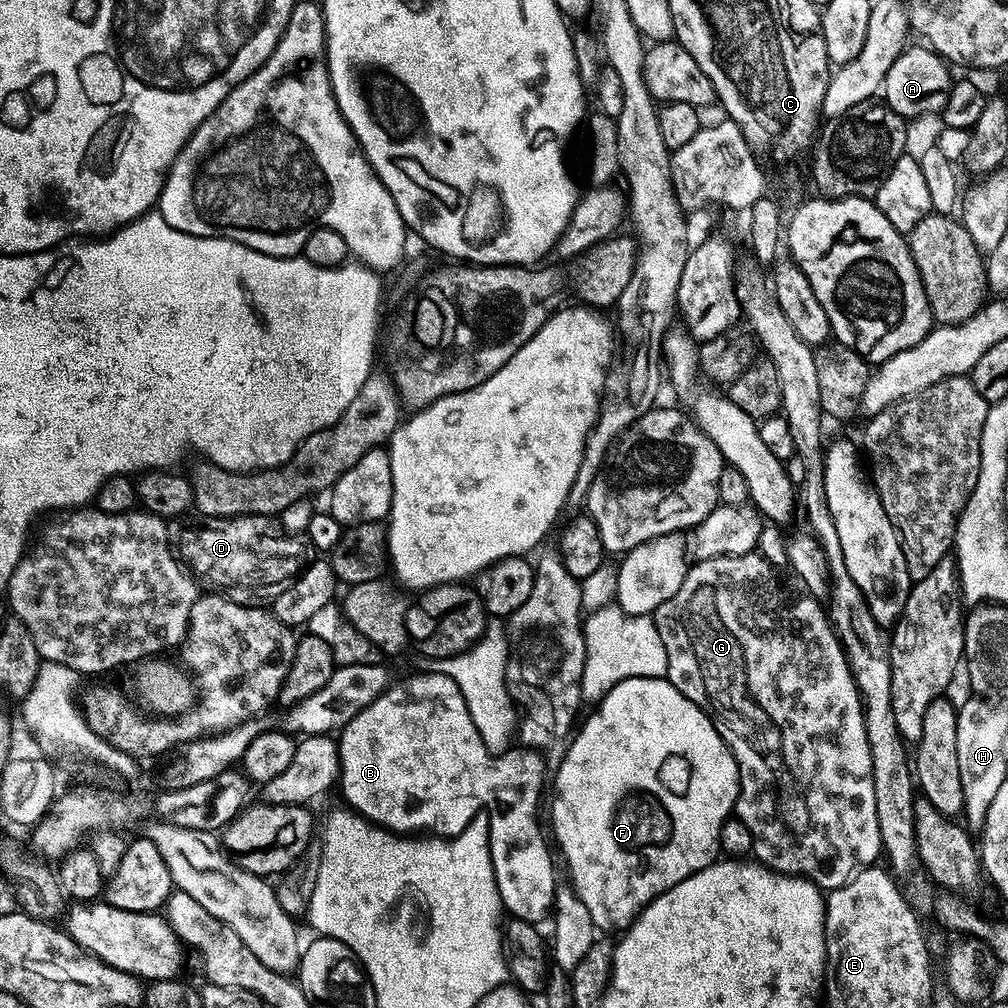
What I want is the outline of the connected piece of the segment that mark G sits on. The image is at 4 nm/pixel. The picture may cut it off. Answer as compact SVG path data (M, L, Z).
M755 551L747 552L741 556L714 556L709 560L697 560L689 567L688 573L684 576L682 586L678 586L678 592L672 598L666 598L662 606L658 606L652 613L651 618L658 626L658 634L662 637L662 646L666 646L666 662L668 663L668 675L666 677L669 684L673 684L678 692L683 694L686 700L697 704L701 710L710 717L711 724L716 728L717 734L724 740L725 745L731 750L734 763L740 767L740 792L734 797L734 812L746 826L750 826L752 835L752 852L755 859L763 864L765 868L771 868L774 872L785 872L788 876L803 876L805 880L812 881L821 890L831 890L842 886L851 876L855 876L862 868L875 865L876 859L881 859L882 845L880 842L880 827L878 826L878 806L874 802L874 778L872 777L872 755L870 754L870 742L866 734L864 725L864 705L860 699L860 692L856 688L856 679L852 677L852 669L848 662L848 657L844 654L844 647L840 644L840 639L832 628L832 621L828 618L825 605L815 596L801 594L797 600L791 600L788 592L782 585L776 584L776 576L772 573L772 568L763 560L756 556Z

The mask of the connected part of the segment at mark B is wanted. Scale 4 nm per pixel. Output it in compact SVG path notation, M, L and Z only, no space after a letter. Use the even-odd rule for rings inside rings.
M421 672L421 676L412 676L401 684L393 683L385 688L382 695L374 698L374 702L339 733L338 788L348 799L345 800L347 807L373 824L401 834L425 832L441 838L457 836L478 815L477 800L488 808L484 810L488 817L488 842L492 845L492 873L500 888L503 911L509 917L539 925L540 920L549 919L558 891L552 852L536 817L540 791L544 788L544 760L532 748L512 746L507 752L489 752L466 710L454 678L445 672Z

